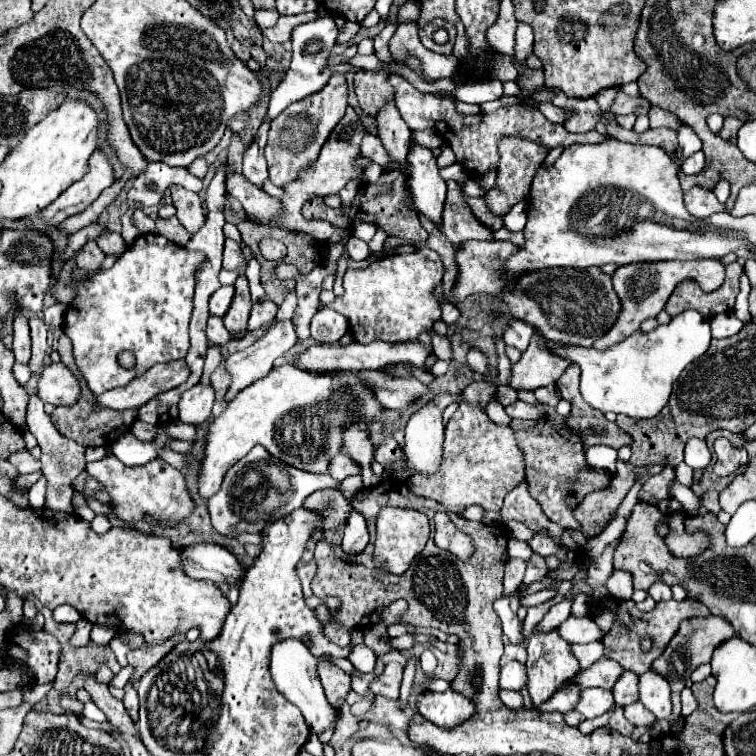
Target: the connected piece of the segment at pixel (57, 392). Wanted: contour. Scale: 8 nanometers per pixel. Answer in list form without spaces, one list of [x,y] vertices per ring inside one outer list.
[[[53,363],[43,369],[37,383],[37,395],[43,399],[43,403],[73,405],[81,395],[81,385],[69,367],[63,363]]]

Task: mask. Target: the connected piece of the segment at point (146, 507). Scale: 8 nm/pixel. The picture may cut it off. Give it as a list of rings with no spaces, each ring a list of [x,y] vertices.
[[[109,455],[95,463],[87,463],[87,473],[95,477],[111,495],[111,503],[113,503],[111,513],[121,521],[137,523],[143,521],[145,515],[149,515],[155,523],[169,525],[169,523],[185,521],[195,509],[183,473],[171,467],[169,463],[165,463],[163,459],[155,459],[145,467],[127,467],[115,455]]]

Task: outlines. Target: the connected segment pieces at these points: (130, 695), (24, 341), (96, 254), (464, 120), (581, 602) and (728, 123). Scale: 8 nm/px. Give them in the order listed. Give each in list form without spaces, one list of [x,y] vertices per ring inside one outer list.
[[[129,683],[125,685],[125,699],[123,699],[123,703],[125,703],[125,709],[127,709],[127,713],[131,715],[131,719],[137,721],[137,711],[139,711],[137,691],[135,691],[135,687],[129,685]]]
[[[15,313],[15,321],[13,321],[15,333],[13,333],[13,353],[17,363],[27,365],[31,359],[31,333],[29,333],[29,325],[27,325],[27,317],[21,313]]]
[[[89,241],[89,243],[81,249],[81,253],[77,255],[77,265],[79,265],[83,271],[97,271],[97,269],[101,267],[103,259],[105,259],[105,253],[97,247],[95,241]]]
[[[389,75],[389,83],[395,89],[395,103],[397,109],[401,111],[401,117],[405,119],[405,123],[411,129],[425,129],[425,127],[435,127],[437,133],[441,133],[441,137],[445,141],[451,143],[455,155],[457,155],[457,163],[469,167],[467,173],[469,175],[477,175],[483,177],[489,171],[497,171],[499,167],[499,141],[505,137],[521,137],[521,139],[529,139],[539,143],[541,147],[545,147],[547,151],[551,151],[553,147],[569,147],[575,143],[597,143],[597,141],[605,141],[607,137],[597,133],[595,129],[575,135],[569,133],[563,125],[551,123],[539,109],[535,107],[523,107],[523,105],[511,105],[511,107],[501,107],[497,109],[497,113],[479,113],[479,115],[459,115],[455,111],[455,101],[453,99],[445,99],[439,93],[435,95],[425,95],[419,93],[413,85],[409,85],[401,75]]]
[[[578,594],[572,602],[571,615],[578,618],[587,616],[589,612],[588,602],[588,596],[584,594]]]
[[[727,117],[725,119],[725,125],[723,125],[723,129],[721,129],[721,137],[723,139],[735,139],[737,137],[737,131],[741,129],[741,125],[743,125],[743,121],[739,121],[739,119],[735,119],[735,117]]]

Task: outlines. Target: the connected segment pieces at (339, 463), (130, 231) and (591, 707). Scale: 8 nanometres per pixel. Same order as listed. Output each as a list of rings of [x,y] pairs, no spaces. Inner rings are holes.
[[[341,453],[341,455],[337,455],[337,457],[331,459],[329,473],[331,473],[333,479],[343,481],[347,475],[357,475],[359,469],[361,469],[361,465],[355,463],[355,461],[351,459],[351,455],[343,455],[343,453]]]
[[[133,205],[129,208],[127,213],[121,217],[122,223],[122,237],[123,239],[131,245],[137,237],[141,235],[139,230],[132,223],[132,215],[139,205]]]
[[[589,687],[581,691],[581,697],[575,705],[575,711],[585,715],[587,719],[603,715],[609,707],[613,705],[613,693],[609,689],[599,689],[599,687]]]

